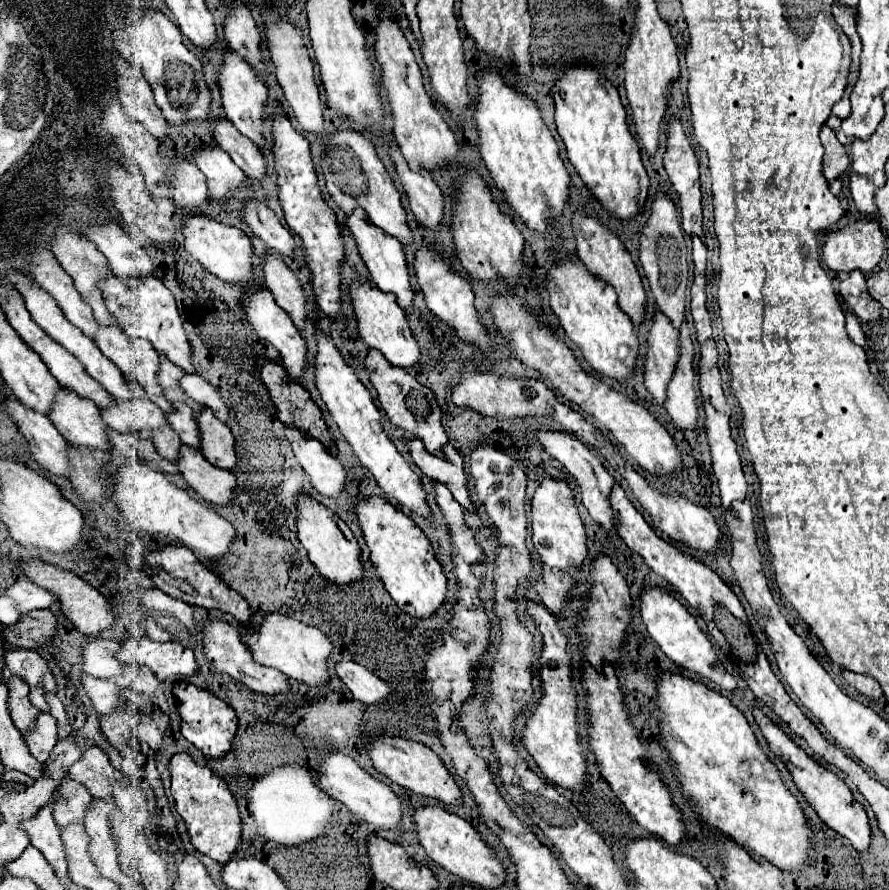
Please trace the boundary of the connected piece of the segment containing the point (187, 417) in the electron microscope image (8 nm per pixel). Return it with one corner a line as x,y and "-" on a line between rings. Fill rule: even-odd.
174,402
172,408
174,410
170,414
166,414
168,424
178,432
178,436
184,444
192,444
192,446
200,448
200,440
198,440
200,436
196,436
196,420
192,420
192,416
194,416
192,408
184,402

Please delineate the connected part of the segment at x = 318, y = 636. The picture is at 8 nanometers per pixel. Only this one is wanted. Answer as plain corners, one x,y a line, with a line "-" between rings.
266,614
262,624
252,632
240,634
242,642
252,652
252,658
264,666
272,666
280,672
284,672
288,678
296,678
308,686
326,684
326,658
332,652
332,640
322,634
318,628
308,626
304,622
298,622
294,618
282,616
282,614

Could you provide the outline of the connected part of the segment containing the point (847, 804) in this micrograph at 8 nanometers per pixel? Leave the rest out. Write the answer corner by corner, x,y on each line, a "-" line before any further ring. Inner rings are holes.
754,708
752,712
754,712
756,724
758,724
760,732
764,734
770,750
786,764
786,768
788,768
794,784
804,794
806,802
814,808
814,812
820,816
820,820
826,826
830,826
832,830
836,830
840,836
844,836
858,852
866,850
870,846
870,822
868,822
868,816
866,816
864,808
852,798
850,788
834,772
830,772
824,766
820,766
812,756
808,756
800,746
796,746
788,738
788,734
778,724
774,724
760,708

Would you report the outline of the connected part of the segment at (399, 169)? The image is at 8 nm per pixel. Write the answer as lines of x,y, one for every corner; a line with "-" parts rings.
396,140
390,142
390,158
394,162
398,180
402,182
402,188
408,194
408,202
416,220
428,230
438,230
442,226
442,214
444,214
442,200
444,198
434,178
424,168
420,168
418,172
412,172

